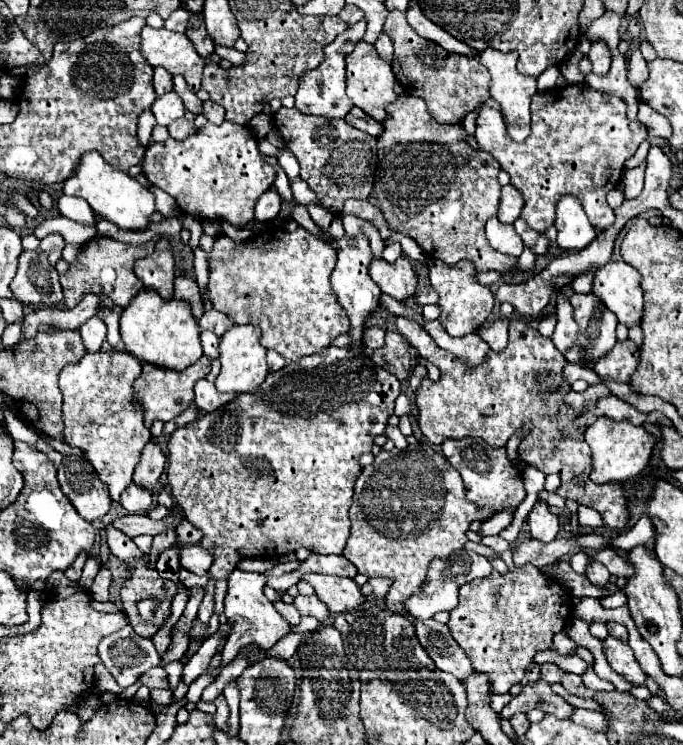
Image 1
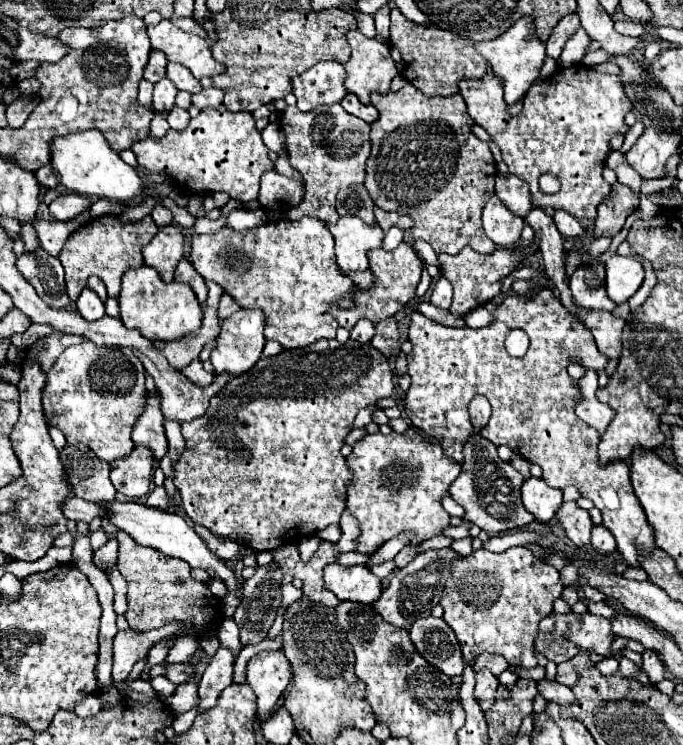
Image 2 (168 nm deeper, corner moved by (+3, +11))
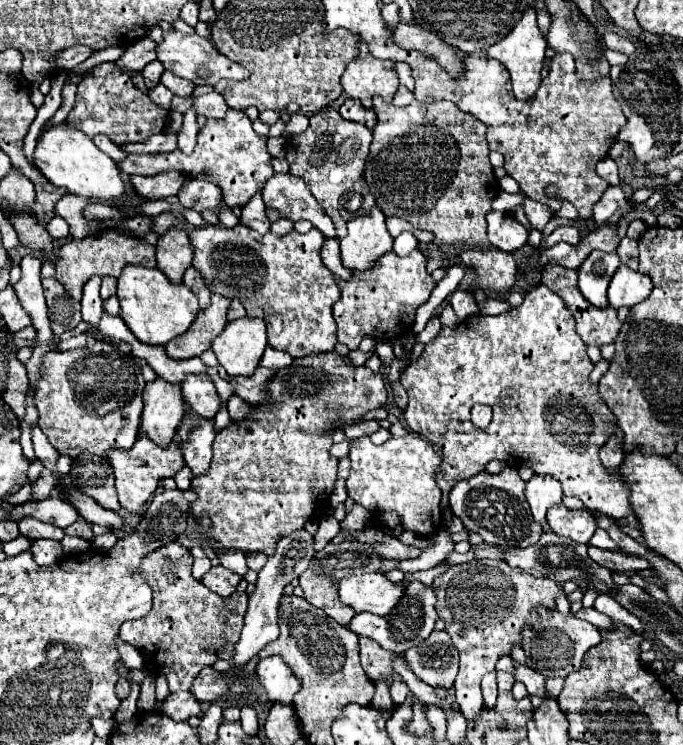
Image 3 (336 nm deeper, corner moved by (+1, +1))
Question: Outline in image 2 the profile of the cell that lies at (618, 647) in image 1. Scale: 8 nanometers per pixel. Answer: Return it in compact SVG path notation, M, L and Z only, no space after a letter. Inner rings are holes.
M548 614L544 620L540 620L540 632L534 640L534 648L538 652L542 652L548 660L560 664L570 660L572 656L576 656L578 652L596 652L600 656L608 656L610 648L614 642L614 632L612 632L612 624L610 620L602 618L602 616L594 616L594 614Z

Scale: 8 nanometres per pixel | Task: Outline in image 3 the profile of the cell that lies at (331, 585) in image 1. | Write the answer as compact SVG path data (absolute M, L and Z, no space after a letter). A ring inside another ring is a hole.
M362 574L342 578L338 592L340 600L356 612L386 616L404 596L404 586L406 582L392 582L382 574Z

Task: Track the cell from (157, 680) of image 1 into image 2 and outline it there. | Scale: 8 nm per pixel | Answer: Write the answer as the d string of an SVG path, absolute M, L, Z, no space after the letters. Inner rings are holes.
M162 664L164 666L164 676L170 680L170 682L174 682L176 686L178 684L182 684L182 682L186 682L190 676L194 676L194 668L190 666L190 664Z

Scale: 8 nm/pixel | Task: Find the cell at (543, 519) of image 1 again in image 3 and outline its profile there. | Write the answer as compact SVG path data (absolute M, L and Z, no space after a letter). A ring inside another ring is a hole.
M534 474L526 482L526 500L532 508L532 516L536 522L546 524L546 512L550 506L562 502L562 488L560 482L552 476Z

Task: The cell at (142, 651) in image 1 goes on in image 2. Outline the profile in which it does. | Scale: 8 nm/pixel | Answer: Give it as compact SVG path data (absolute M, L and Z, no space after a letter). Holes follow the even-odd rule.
M168 624L166 628L160 630L150 630L150 632L136 632L136 630L118 630L118 634L114 636L114 644L112 644L112 652L114 652L114 666L112 666L112 678L116 682L126 680L132 666L138 660L144 660L150 652L150 648L160 642L166 636L176 634L178 630L182 630L182 624Z

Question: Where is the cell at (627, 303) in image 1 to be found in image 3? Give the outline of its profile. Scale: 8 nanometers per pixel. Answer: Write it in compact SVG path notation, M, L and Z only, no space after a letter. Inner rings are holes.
M620 266L612 282L608 286L608 302L612 308L622 308L628 306L632 308L634 304L646 300L652 292L652 280L636 270L630 270L628 266Z

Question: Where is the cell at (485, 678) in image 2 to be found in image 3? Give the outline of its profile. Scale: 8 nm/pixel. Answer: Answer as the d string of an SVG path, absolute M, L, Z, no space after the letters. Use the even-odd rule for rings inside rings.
M490 672L482 678L482 694L484 694L484 704L488 708L492 708L496 704L496 694L498 694L498 688L496 688L496 672Z

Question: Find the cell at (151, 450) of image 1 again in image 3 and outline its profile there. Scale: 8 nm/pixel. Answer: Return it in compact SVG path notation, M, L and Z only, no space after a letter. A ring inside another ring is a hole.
M156 378L144 386L142 432L158 446L168 446L184 416L182 386Z

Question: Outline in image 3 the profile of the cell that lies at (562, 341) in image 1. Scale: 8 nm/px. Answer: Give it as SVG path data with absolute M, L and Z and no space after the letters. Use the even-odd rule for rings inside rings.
M618 428L610 438L608 442L600 448L600 460L602 460L602 466L612 474L612 470L616 470L622 460L624 460L624 450L622 450L622 440L624 440L624 434L622 430Z

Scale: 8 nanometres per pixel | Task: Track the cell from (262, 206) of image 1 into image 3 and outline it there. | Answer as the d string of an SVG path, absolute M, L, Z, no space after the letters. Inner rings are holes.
M274 174L266 182L262 198L266 206L280 210L284 218L290 218L294 222L310 220L314 228L318 228L326 238L336 238L336 228L332 220L324 214L316 198L308 192L302 178L292 174Z

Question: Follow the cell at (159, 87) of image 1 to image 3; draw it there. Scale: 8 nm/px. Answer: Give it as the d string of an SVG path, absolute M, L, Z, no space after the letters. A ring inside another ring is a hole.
M154 60L152 64L148 64L148 66L142 70L144 84L146 84L148 88L154 88L154 86L160 82L160 76L162 76L162 72L164 72L164 66L162 66L158 60Z

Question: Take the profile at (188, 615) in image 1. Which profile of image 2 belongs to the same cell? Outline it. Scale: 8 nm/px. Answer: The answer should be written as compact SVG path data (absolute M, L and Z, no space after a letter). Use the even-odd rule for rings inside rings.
M168 636L168 638L164 638L160 644L156 644L156 646L150 650L150 654L148 654L148 666L146 666L146 670L142 672L142 680L148 680L148 670L150 670L152 666L162 664L162 662L166 660L166 656L168 656L168 652L170 652L172 646L174 646L174 636Z

